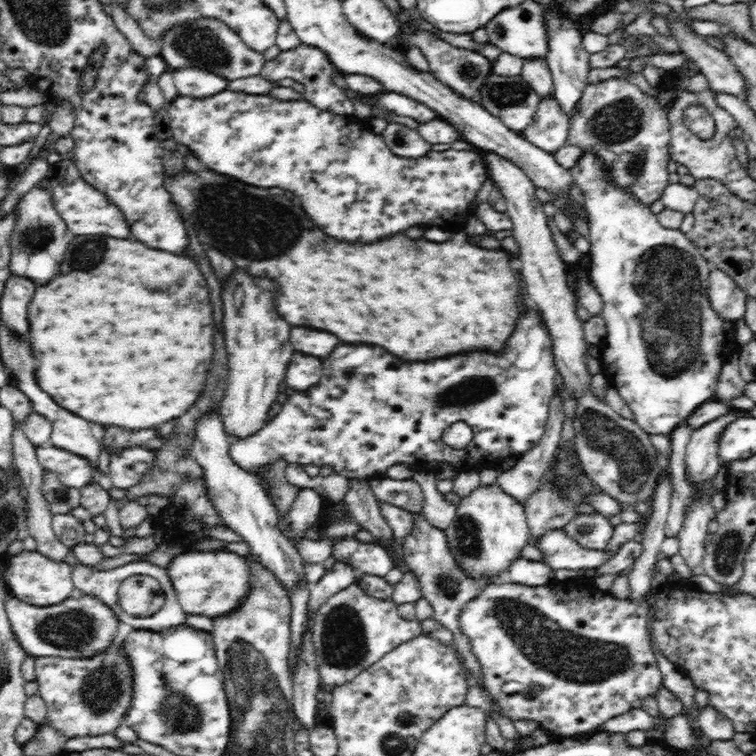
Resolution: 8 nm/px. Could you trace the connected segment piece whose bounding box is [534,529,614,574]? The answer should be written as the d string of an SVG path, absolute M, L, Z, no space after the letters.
M550 529L543 532L534 546L544 554L541 561L552 570L564 568L564 570L576 570L588 574L614 556L607 550L582 548L576 540L566 534L564 529Z

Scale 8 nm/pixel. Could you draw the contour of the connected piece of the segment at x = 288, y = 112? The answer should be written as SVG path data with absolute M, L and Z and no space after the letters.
M224 89L222 92L202 97L190 97L178 95L168 104L167 113L170 117L169 127L173 135L173 143L184 144L188 150L198 157L202 164L205 164L208 169L216 171L218 174L231 176L235 180L241 180L246 184L258 186L262 188L283 188L294 192L304 206L304 212L308 216L312 216L312 222L324 230L328 236L334 236L338 240L344 242L372 242L372 240L380 240L386 236L392 236L396 232L402 232L410 226L416 224L426 224L426 226L436 226L448 232L463 232L464 220L472 216L472 201L476 198L476 194L486 179L490 178L486 163L482 158L482 154L477 149L471 150L455 150L448 149L447 151L428 151L420 158L404 158L396 156L385 143L383 135L375 134L370 127L369 120L359 119L354 115L340 116L327 110L320 110L317 106L306 101L304 98L300 100L278 100L268 94L246 94L245 92L230 92Z

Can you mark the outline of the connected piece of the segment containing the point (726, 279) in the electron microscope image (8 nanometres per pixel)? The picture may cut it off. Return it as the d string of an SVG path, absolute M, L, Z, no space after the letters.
M712 267L707 292L711 306L723 320L736 323L744 318L748 296L728 274Z

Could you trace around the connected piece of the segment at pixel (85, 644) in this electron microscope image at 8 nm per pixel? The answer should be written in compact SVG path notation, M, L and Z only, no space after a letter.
M6 592L6 613L15 637L28 655L40 658L90 658L112 646L118 636L118 617L98 596L85 594L82 598L67 598L54 606L39 607L18 600Z

